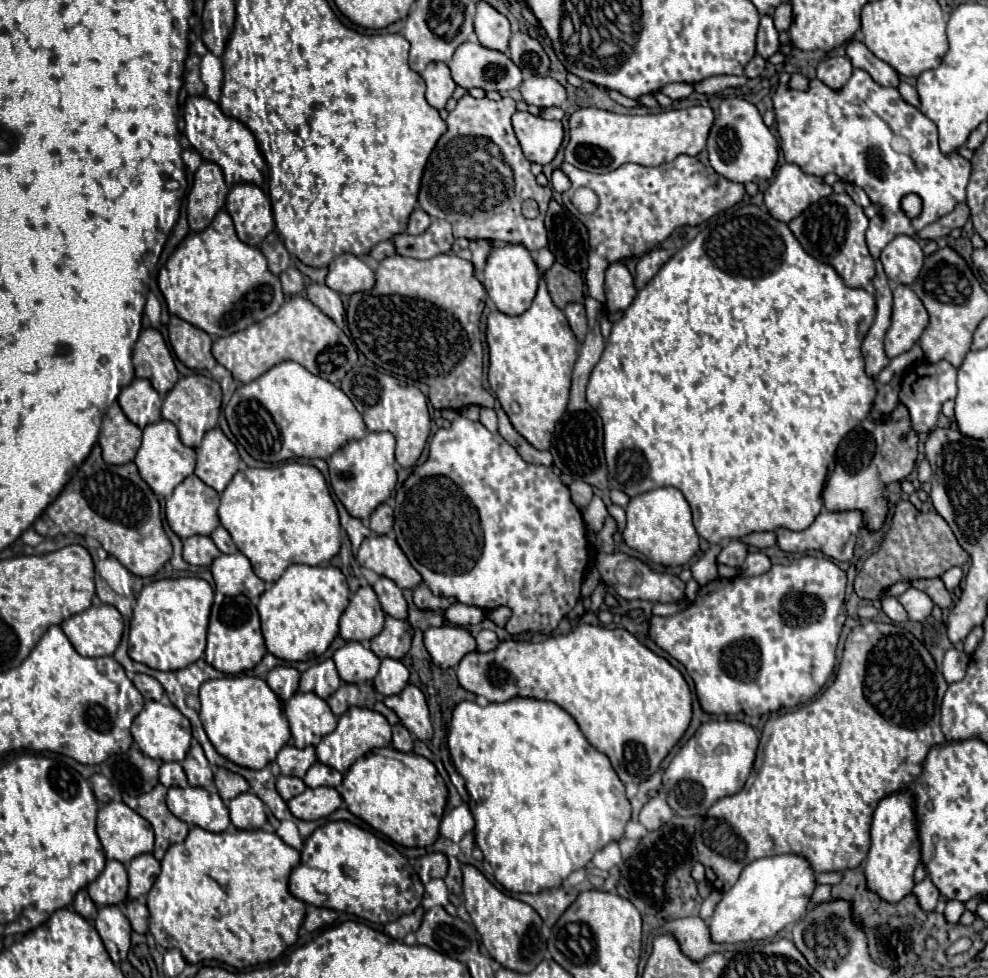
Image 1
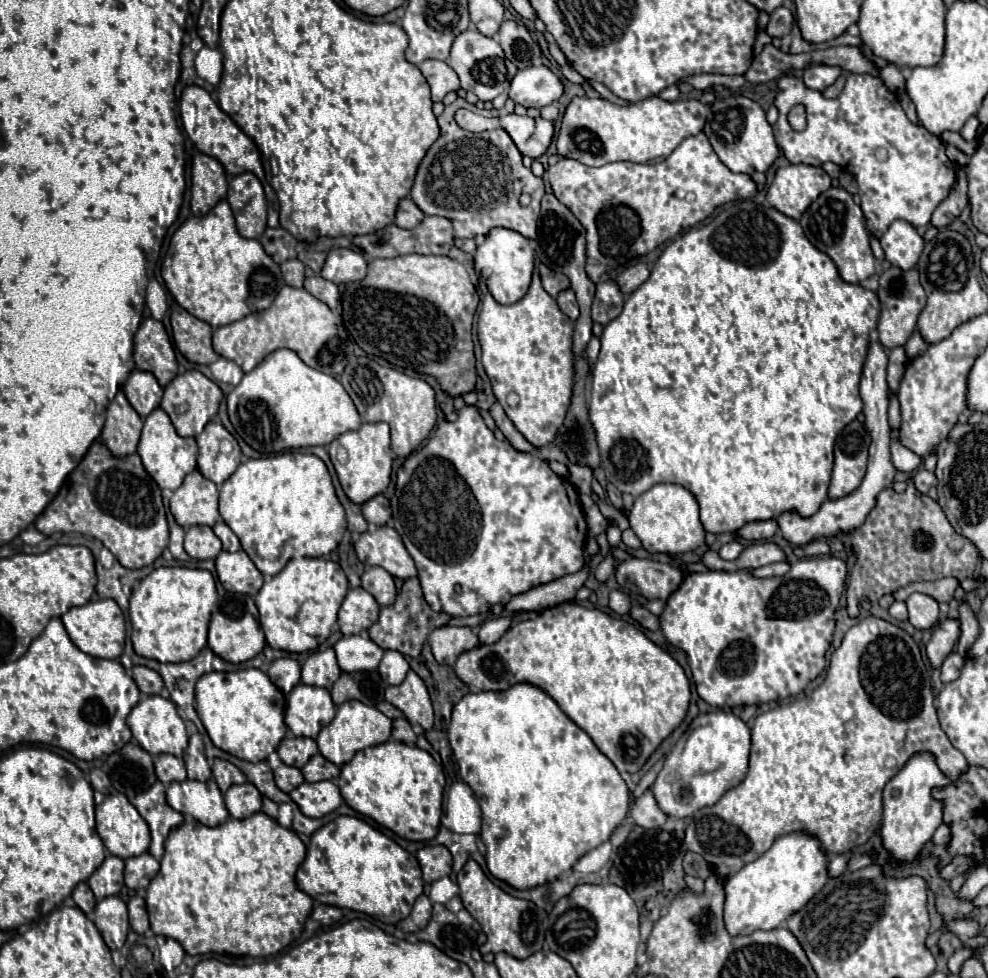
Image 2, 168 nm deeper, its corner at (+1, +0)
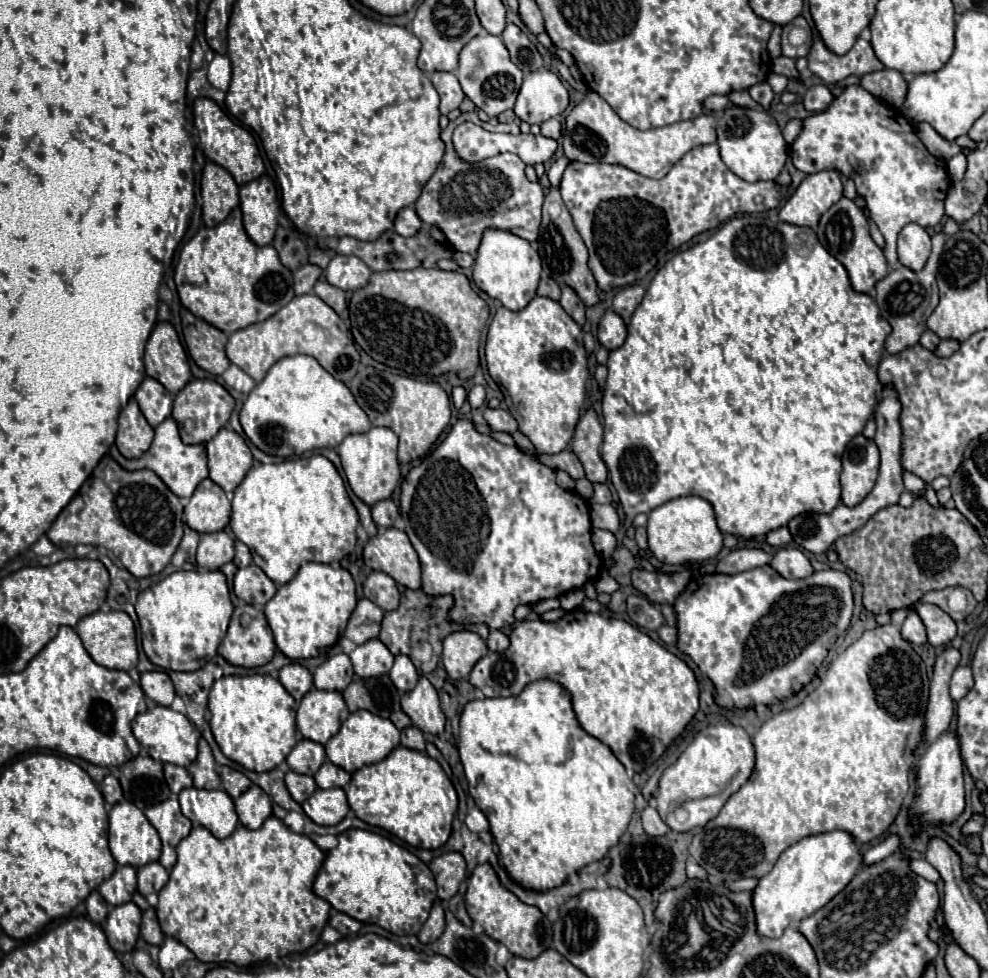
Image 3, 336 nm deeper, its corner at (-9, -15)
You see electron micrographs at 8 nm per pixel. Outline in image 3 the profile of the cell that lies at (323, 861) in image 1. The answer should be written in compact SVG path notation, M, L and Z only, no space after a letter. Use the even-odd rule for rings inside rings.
M348 829L338 835L338 847L326 853L324 865L314 881L314 893L326 899L336 911L350 915L362 923L374 923L394 935L416 935L424 921L428 919L430 907L436 901L434 875L426 863L422 863L408 849L396 845L394 841L364 829Z

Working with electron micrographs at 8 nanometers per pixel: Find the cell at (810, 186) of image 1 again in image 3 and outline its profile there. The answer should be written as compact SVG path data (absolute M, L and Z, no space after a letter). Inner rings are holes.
M834 171L808 175L780 209L780 221L816 229L820 217L842 197L842 181Z

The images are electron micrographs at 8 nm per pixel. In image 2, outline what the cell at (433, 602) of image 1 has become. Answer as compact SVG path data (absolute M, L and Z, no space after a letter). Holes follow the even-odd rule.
M408 578L404 580L402 590L398 592L394 604L380 608L380 618L370 626L368 634L376 644L380 644L382 650L398 650L404 656L418 658L432 628L444 626L448 622L450 622L448 614L438 614L438 612L432 612L432 608L428 608L418 578Z

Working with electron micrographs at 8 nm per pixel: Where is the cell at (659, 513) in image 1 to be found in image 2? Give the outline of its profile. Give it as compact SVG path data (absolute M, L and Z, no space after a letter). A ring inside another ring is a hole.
M656 484L634 500L630 510L630 528L642 540L644 550L662 554L684 554L704 544L704 526L698 518L696 496L680 484Z

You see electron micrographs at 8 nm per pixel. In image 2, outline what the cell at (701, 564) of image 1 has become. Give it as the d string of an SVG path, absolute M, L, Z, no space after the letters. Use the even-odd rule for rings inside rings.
M762 520L762 522L748 522L740 530L740 534L746 540L768 540L776 534L776 530L778 530L776 520Z

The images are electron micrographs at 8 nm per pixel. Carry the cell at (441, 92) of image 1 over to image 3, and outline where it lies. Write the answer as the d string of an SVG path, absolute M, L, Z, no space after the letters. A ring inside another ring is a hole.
M434 71L434 73L430 73L430 81L440 95L440 113L442 115L448 115L452 109L460 107L460 103L464 99L464 91L454 73Z

